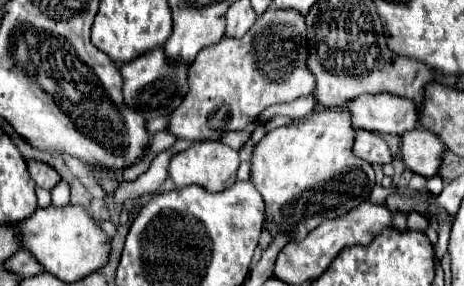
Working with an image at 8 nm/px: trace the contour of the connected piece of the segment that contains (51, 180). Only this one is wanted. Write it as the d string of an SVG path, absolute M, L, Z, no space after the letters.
M27 161L27 169L29 169L29 175L33 177L33 181L43 189L53 189L61 181L59 173L53 167L49 167L47 163Z

